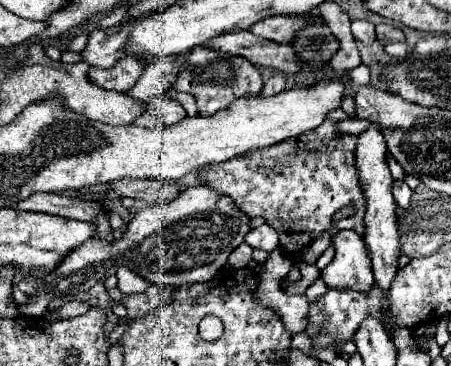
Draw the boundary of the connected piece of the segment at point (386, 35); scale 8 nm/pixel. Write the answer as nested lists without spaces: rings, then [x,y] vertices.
[[[378,24],[376,26],[376,40],[380,44],[388,44],[388,42],[404,42],[406,36],[400,28],[394,28],[390,24]]]

